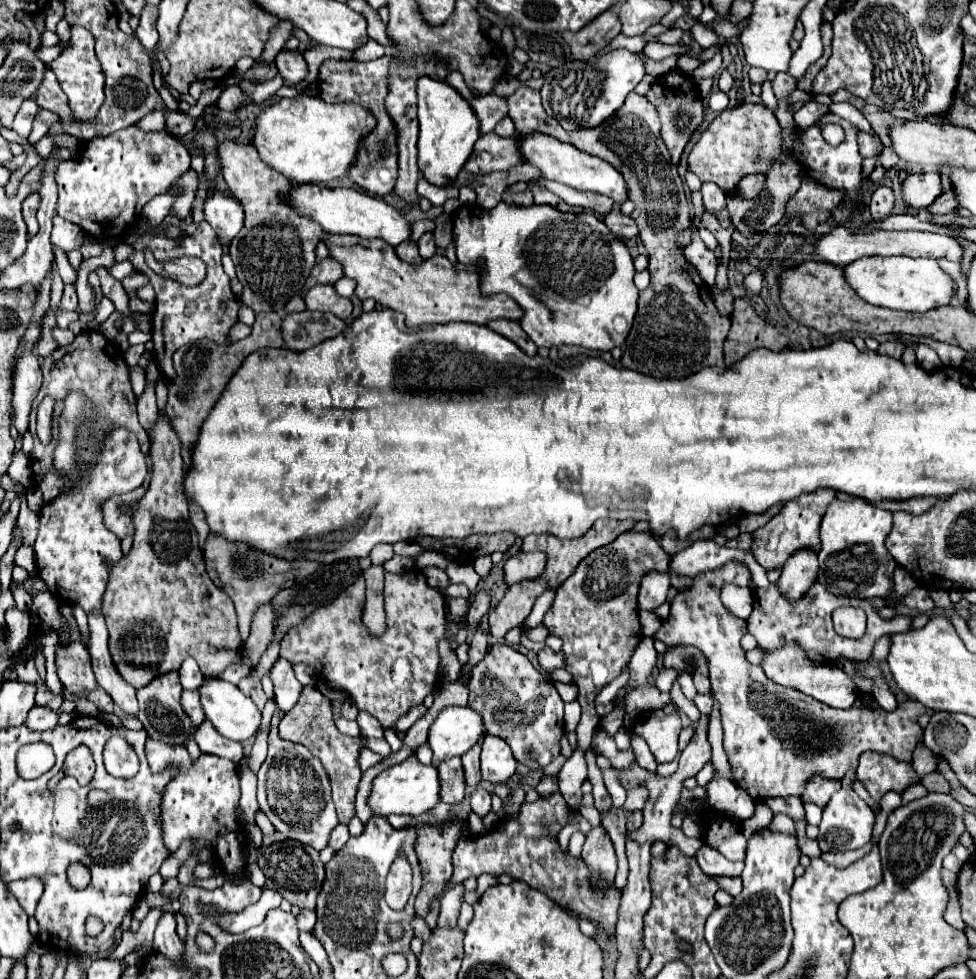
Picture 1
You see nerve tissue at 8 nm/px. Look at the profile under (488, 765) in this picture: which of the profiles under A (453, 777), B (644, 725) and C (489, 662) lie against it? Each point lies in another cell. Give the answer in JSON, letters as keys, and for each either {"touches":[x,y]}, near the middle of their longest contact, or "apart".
{"A":"apart","B":"apart","C":{"touches":[507,744]}}

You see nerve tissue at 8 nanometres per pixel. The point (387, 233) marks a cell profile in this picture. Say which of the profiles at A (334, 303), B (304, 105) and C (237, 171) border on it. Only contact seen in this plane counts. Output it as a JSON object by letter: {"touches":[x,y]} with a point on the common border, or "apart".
{"A":"apart","B":{"touches":[316,184]},"C":{"touches":[300,213]}}

